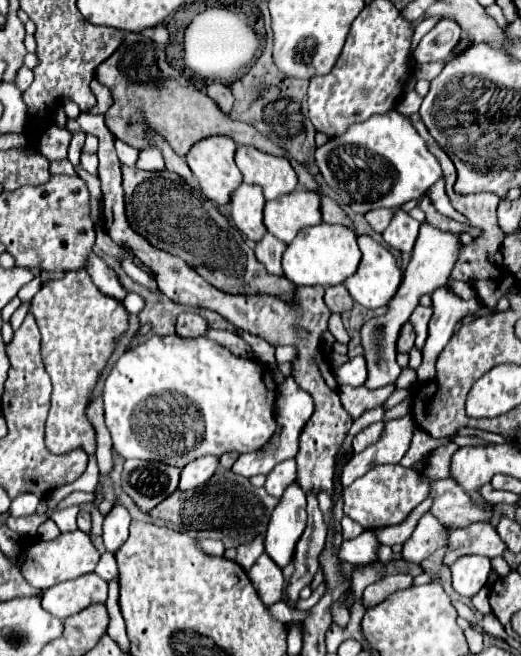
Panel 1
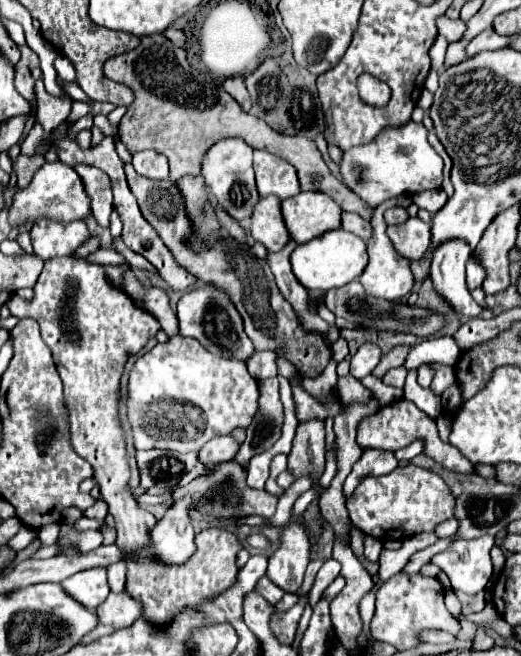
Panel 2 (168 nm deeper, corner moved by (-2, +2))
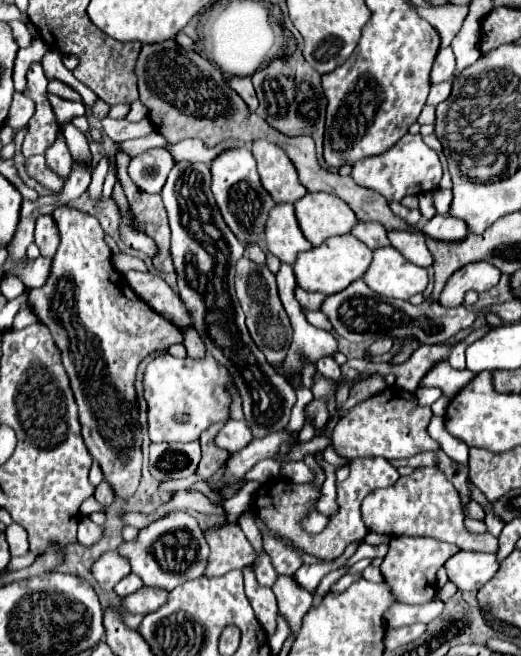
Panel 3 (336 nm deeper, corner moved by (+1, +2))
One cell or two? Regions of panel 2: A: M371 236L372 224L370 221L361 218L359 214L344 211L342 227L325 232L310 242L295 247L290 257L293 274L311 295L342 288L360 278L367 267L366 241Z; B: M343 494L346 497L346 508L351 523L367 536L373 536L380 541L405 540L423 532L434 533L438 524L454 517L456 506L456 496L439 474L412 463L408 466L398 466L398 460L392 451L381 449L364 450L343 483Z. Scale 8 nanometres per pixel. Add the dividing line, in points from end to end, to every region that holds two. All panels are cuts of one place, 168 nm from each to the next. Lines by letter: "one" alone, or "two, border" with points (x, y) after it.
A: two, border (341, 228), (354, 233), (365, 241)
B: two, border (398, 467), (382, 475), (365, 477), (346, 499)

